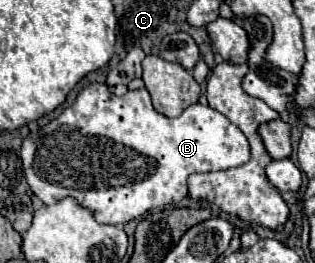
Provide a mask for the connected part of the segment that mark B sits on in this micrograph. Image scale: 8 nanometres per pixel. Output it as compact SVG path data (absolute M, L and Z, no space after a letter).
M91 84L79 92L75 102L67 106L55 120L37 134L23 140L21 160L27 184L43 204L55 204L67 196L89 208L101 224L125 224L141 218L145 212L169 204L177 204L187 196L189 174L205 174L243 166L249 162L249 142L245 134L229 122L221 112L191 104L181 116L167 118L155 112L151 96L145 88L129 90L123 96L109 92L107 84Z

